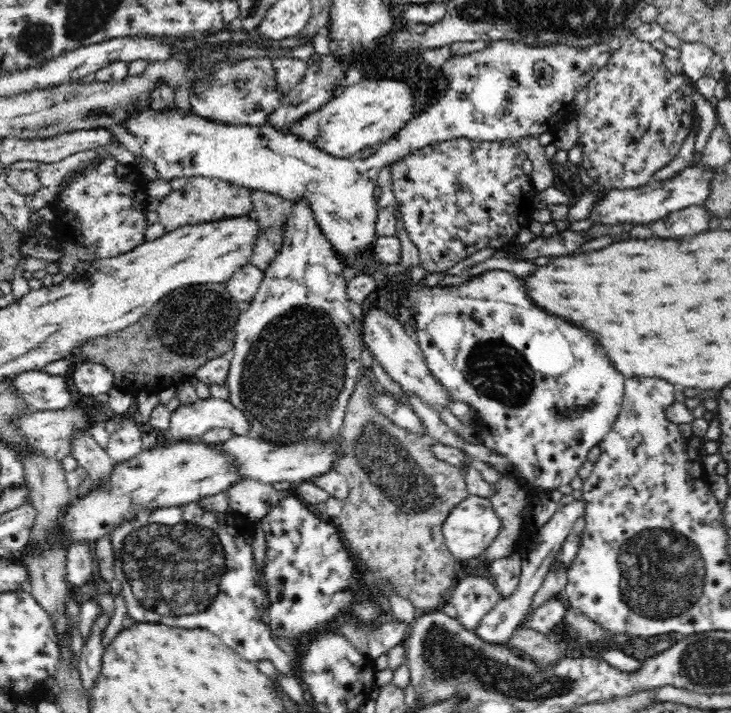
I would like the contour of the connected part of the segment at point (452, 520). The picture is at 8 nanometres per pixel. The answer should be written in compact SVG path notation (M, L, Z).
M470 495L453 508L453 511L446 517L445 524L442 524L442 532L447 547L461 565L477 560L478 556L482 555L492 544L492 540L498 536L498 530L501 530L501 527L501 521L493 509L493 504L486 499Z

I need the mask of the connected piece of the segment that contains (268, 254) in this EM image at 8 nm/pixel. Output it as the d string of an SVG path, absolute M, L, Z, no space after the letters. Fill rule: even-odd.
M248 188L254 210L249 214L258 223L258 234L249 263L264 271L278 255L282 228L286 224L284 198L272 192Z

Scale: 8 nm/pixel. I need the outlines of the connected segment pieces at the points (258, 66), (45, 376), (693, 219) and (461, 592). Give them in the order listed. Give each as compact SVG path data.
M268 58L240 59L233 63L222 63L217 66L217 71L213 76L213 81L209 85L200 85L189 98L191 112L210 121L218 121L228 125L250 125L260 126L266 124L266 116L278 106L283 94L276 91L276 81L274 81L274 67Z
M44 370L28 371L12 378L17 394L33 410L62 410L72 404L65 375L50 375Z
M689 206L672 212L668 218L652 224L652 232L660 238L684 238L710 230L712 216L705 206Z
M459 577L449 602L456 609L458 622L466 628L475 628L500 599L498 589L489 579Z

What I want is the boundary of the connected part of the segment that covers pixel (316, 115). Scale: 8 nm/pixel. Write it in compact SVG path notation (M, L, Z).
M363 78L359 83L353 84L340 90L330 102L325 103L322 108L311 112L305 116L305 119L299 120L291 126L291 133L311 142L320 150L331 154L332 156L348 158L357 157L357 154L370 148L373 145L380 145L404 128L409 120L418 116L414 110L414 92L410 86L401 80L382 80L382 78Z

